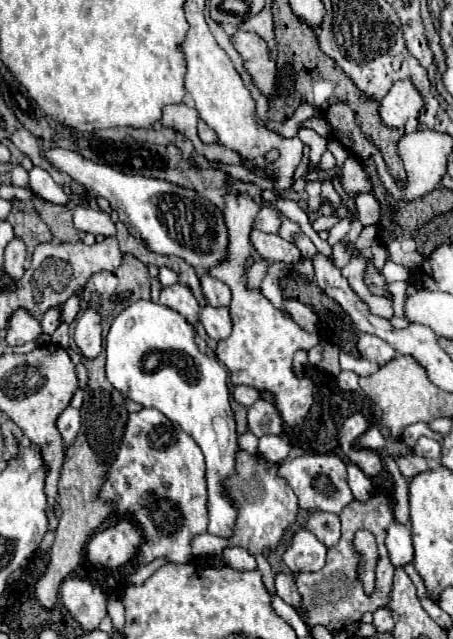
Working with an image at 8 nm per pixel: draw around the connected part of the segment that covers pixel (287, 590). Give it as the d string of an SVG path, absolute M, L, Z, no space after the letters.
M277 574L275 576L275 590L277 594L291 606L299 604L299 592L295 588L295 580L289 574Z

